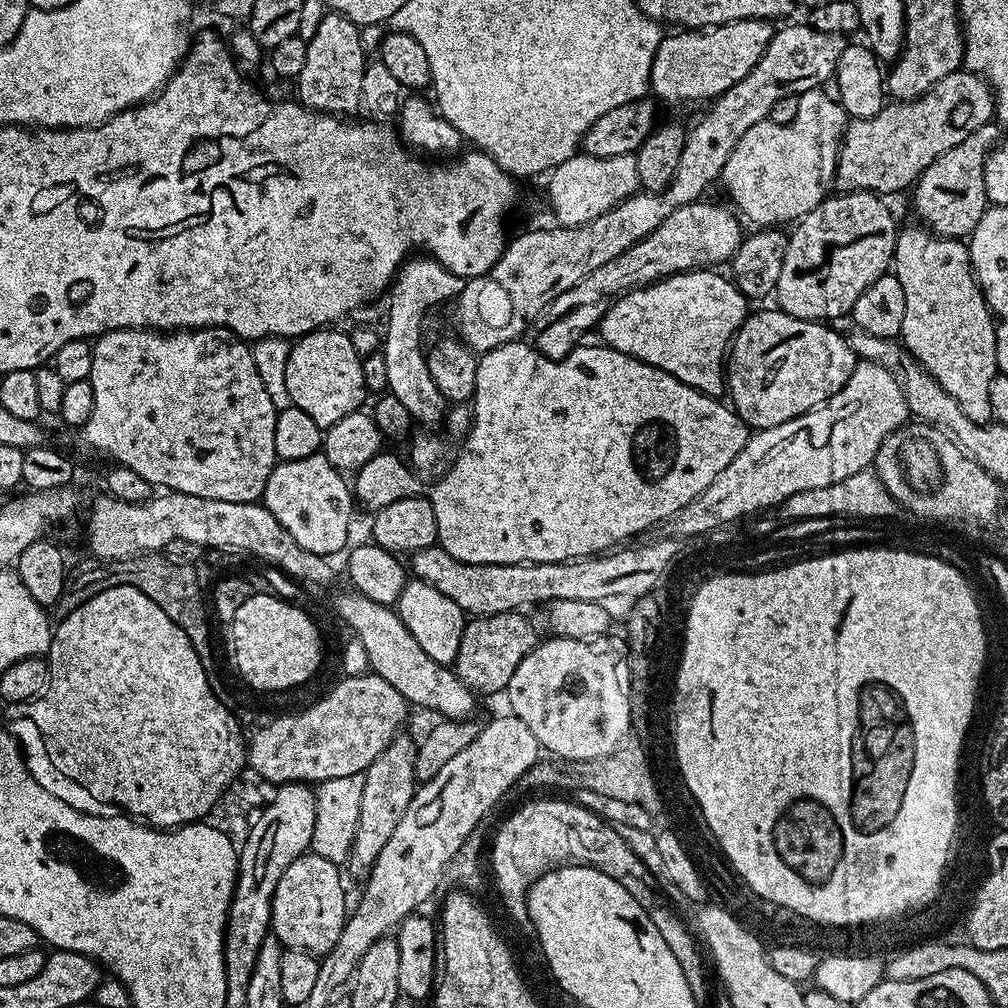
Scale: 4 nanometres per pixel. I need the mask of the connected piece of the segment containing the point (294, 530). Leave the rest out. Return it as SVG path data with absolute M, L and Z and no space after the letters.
M323 452L312 453L306 458L279 461L267 479L262 503L286 528L298 546L315 556L332 558L332 555L340 551L343 553L347 549L352 514L354 510L356 511L353 491L349 483L347 486L343 476L345 475L329 462Z

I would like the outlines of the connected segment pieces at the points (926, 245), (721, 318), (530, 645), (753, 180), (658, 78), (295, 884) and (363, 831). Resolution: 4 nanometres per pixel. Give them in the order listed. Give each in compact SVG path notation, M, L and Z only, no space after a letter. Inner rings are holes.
M901 227L896 234L894 275L906 293L906 315L899 339L912 357L958 402L975 424L992 420L990 382L997 376L994 338L997 321L972 272L967 243L937 236L927 227Z
M719 271L675 272L654 284L634 288L625 296L617 296L616 301L608 307L608 313L598 321L600 336L604 339L601 341L607 347L678 378L686 386L706 396L723 397L726 392L726 353L736 331L750 315L750 301L727 275L719 276L716 272Z
M517 610L493 616L478 616L465 623L462 646L458 646L454 671L458 679L473 693L480 696L492 696L495 692L503 693L510 678L514 678L514 670L518 670L518 662L522 662L526 654L536 649L537 625L533 621L532 625L524 615L523 611Z
M819 87L801 92L797 97L798 109L792 122L784 124L774 123L769 118L755 126L750 126L750 129L746 130L745 134L742 134L742 138L738 140L738 145L735 147L735 150L731 152L730 158L727 159L726 166L723 167L722 178L725 182L730 180L727 182L726 188L733 200L731 203L746 220L748 218L752 223L756 224L754 226L768 228L771 226L778 226L780 222L788 222L790 220L792 220L791 222L799 221L799 219L808 213L810 209L813 209L814 206L820 204L820 201L827 197L835 179L837 158L839 156L840 146L843 143L844 130L848 125L848 117L845 114L844 108L839 104L839 101L831 93L828 95L824 91L826 90Z
M739 20L733 24L717 24L707 30L680 30L677 36L665 35L654 54L651 95L668 104L679 100L715 100L754 70L773 31L773 25L767 20Z
M305 854L294 858L290 866L286 866L286 874L278 878L278 886L272 899L271 935L277 936L285 948L301 948L317 958L323 958L338 942L344 929L346 908L344 912L344 884L340 881L341 865L326 858Z
M397 735L396 739L390 742L390 746L386 746L386 750L382 750L382 754L374 758L374 762L363 773L365 786L358 815L357 832L354 834L352 849L346 861L347 871L349 868L356 876L363 877L371 869L382 846L390 842L390 834L394 834L394 826L402 822L402 814L406 814L406 806L410 806L412 795L417 790L418 781L414 770L417 741L404 735Z

